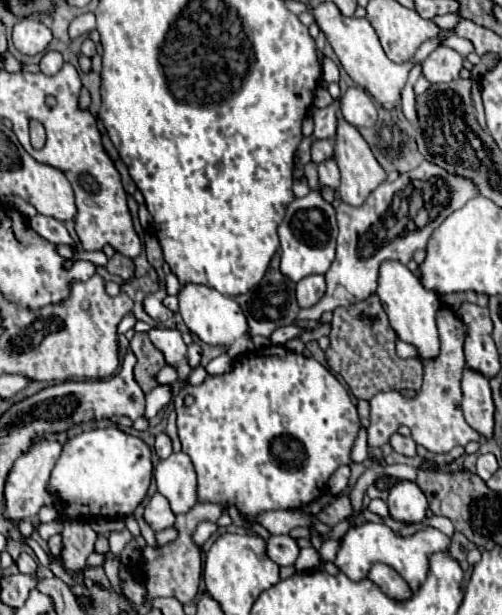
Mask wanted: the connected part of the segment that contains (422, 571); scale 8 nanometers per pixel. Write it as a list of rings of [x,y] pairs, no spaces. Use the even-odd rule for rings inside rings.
[[[363,522],[359,526],[351,526],[347,530],[347,534],[341,538],[341,546],[335,558],[335,566],[353,582],[365,580],[371,566],[375,562],[387,564],[393,570],[397,570],[401,574],[401,578],[411,586],[411,590],[417,590],[427,576],[429,570],[429,558],[435,552],[447,552],[451,544],[451,538],[445,536],[443,532],[427,526],[427,530],[419,530],[413,536],[399,536],[397,532],[393,532],[389,526],[385,524],[377,524],[377,522]]]

